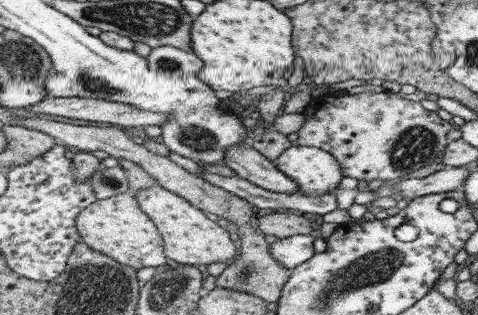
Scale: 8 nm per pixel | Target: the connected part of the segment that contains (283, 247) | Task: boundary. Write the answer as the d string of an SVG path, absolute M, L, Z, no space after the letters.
M303 234L279 238L269 245L269 251L283 267L293 270L315 255L314 240L311 235Z

